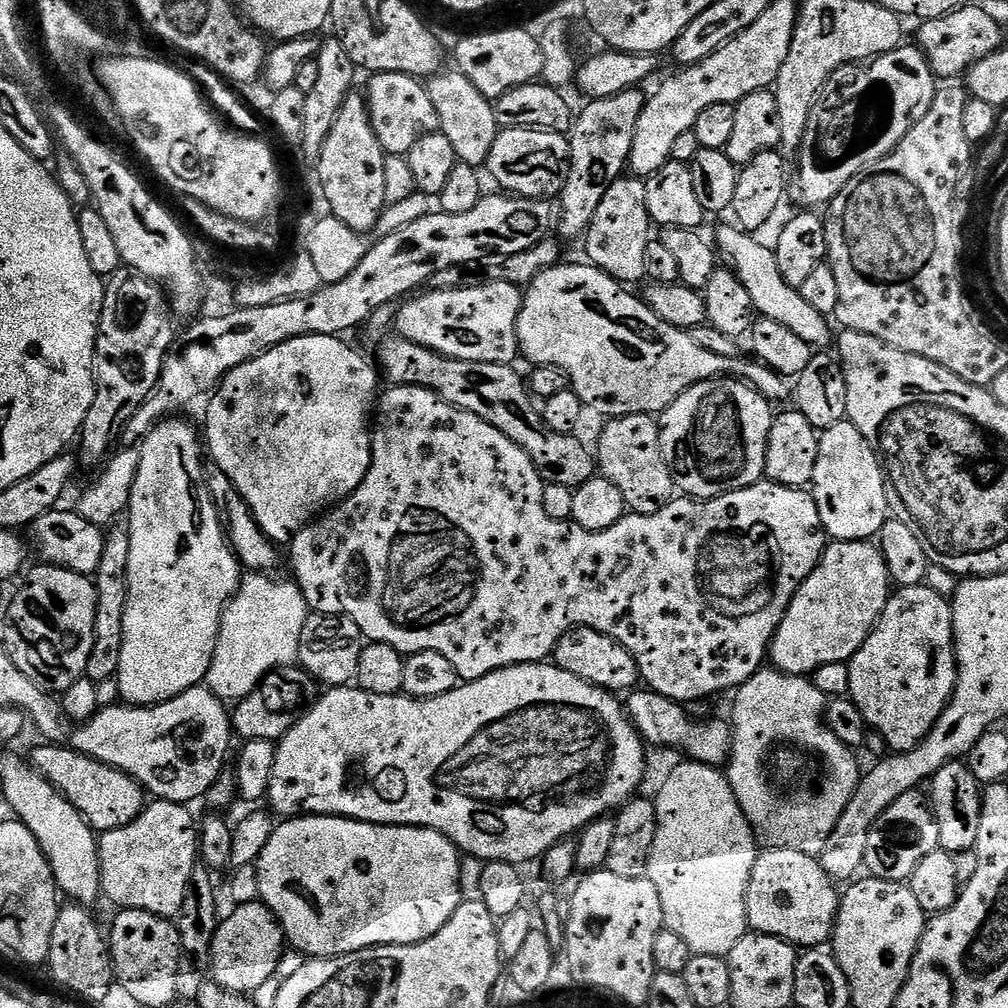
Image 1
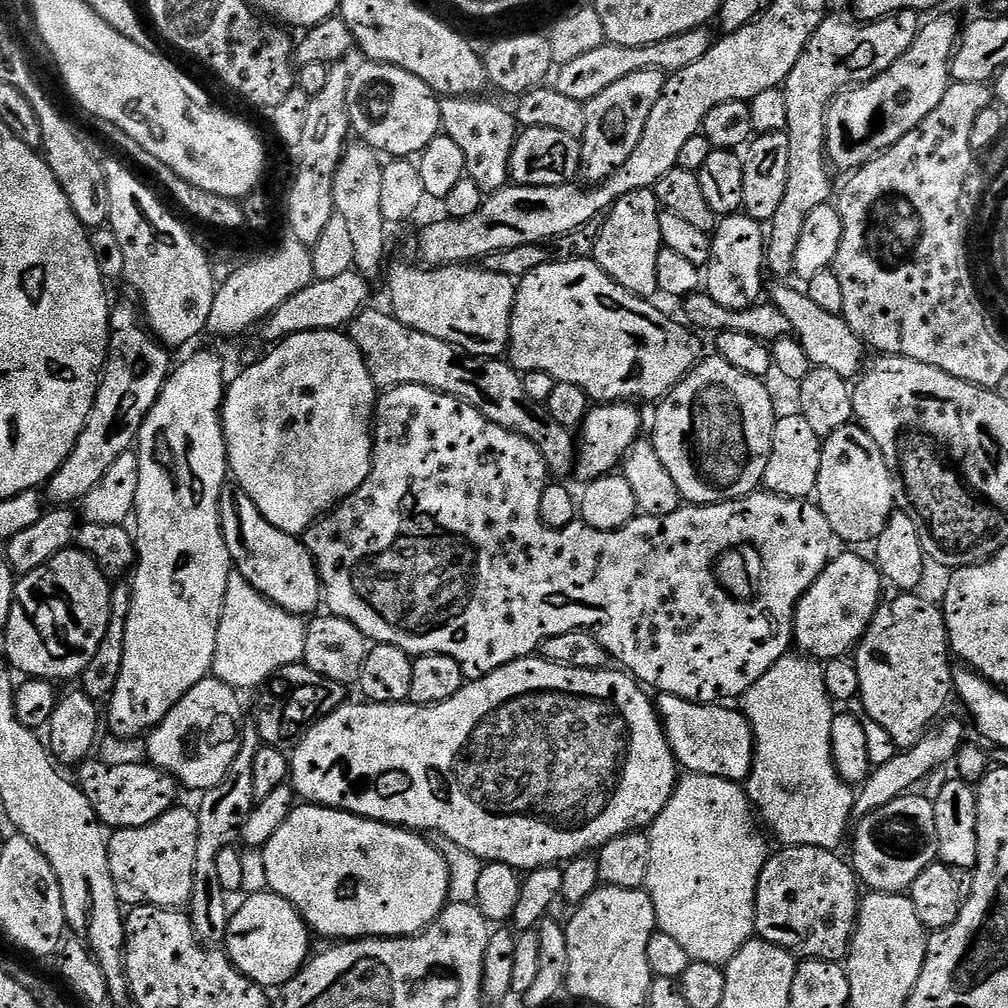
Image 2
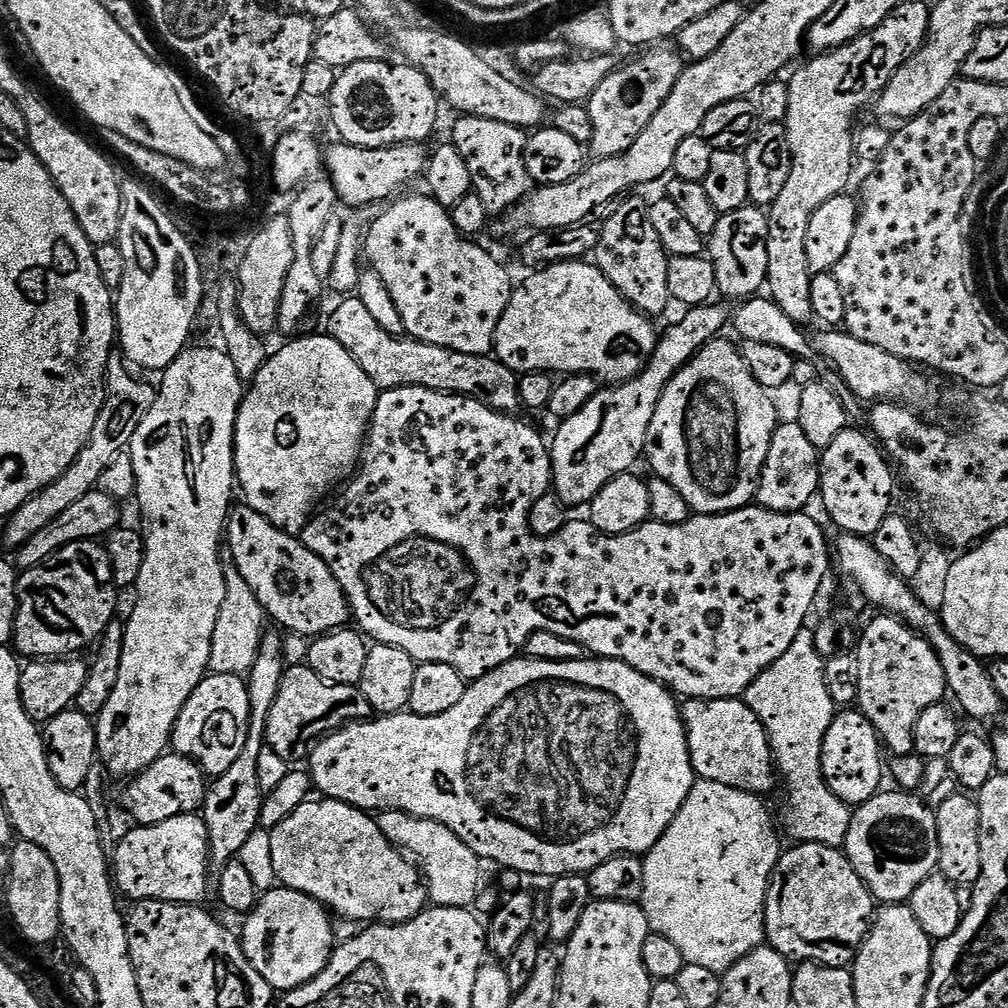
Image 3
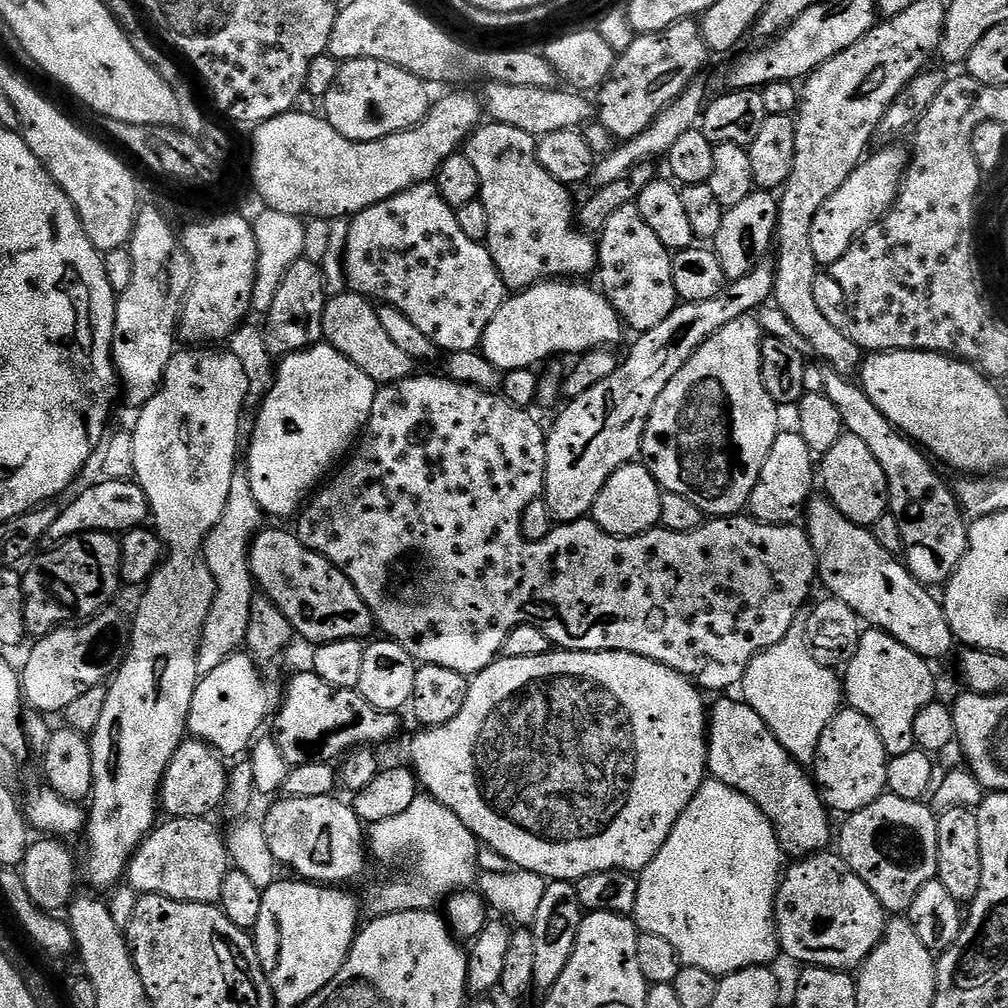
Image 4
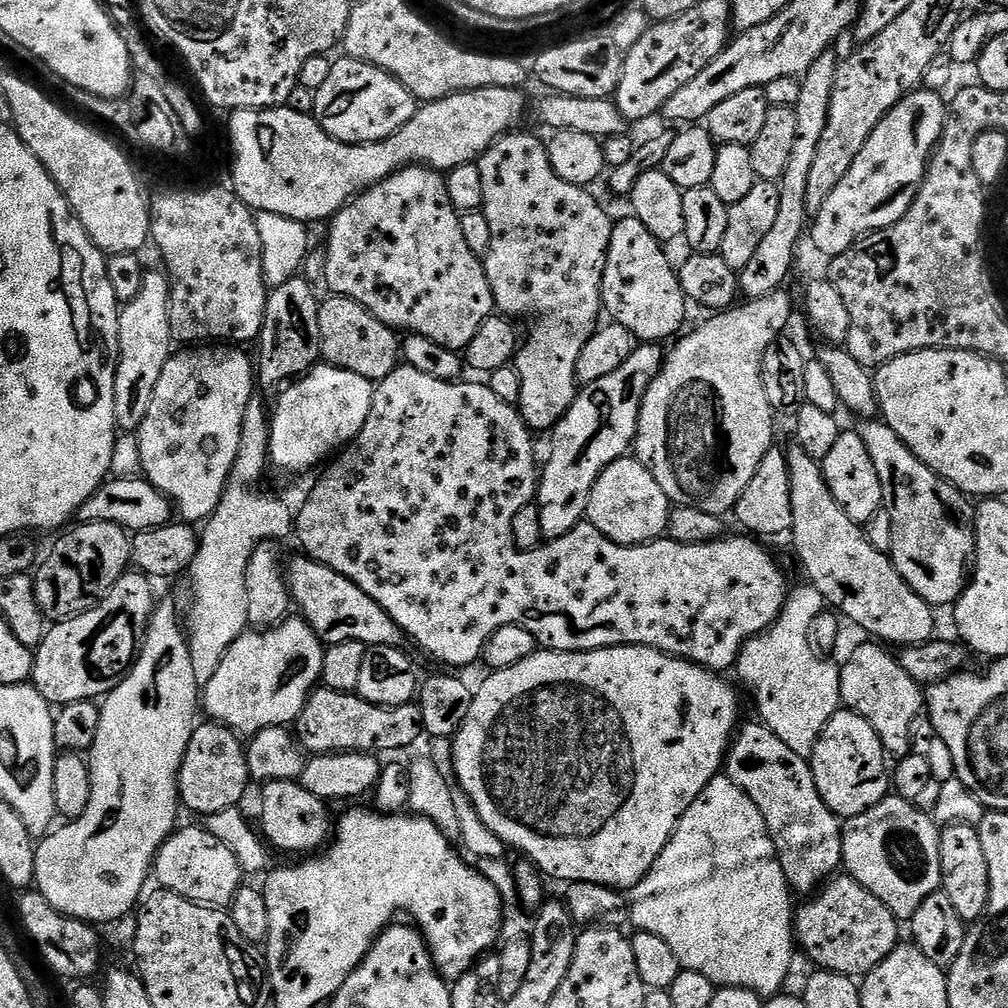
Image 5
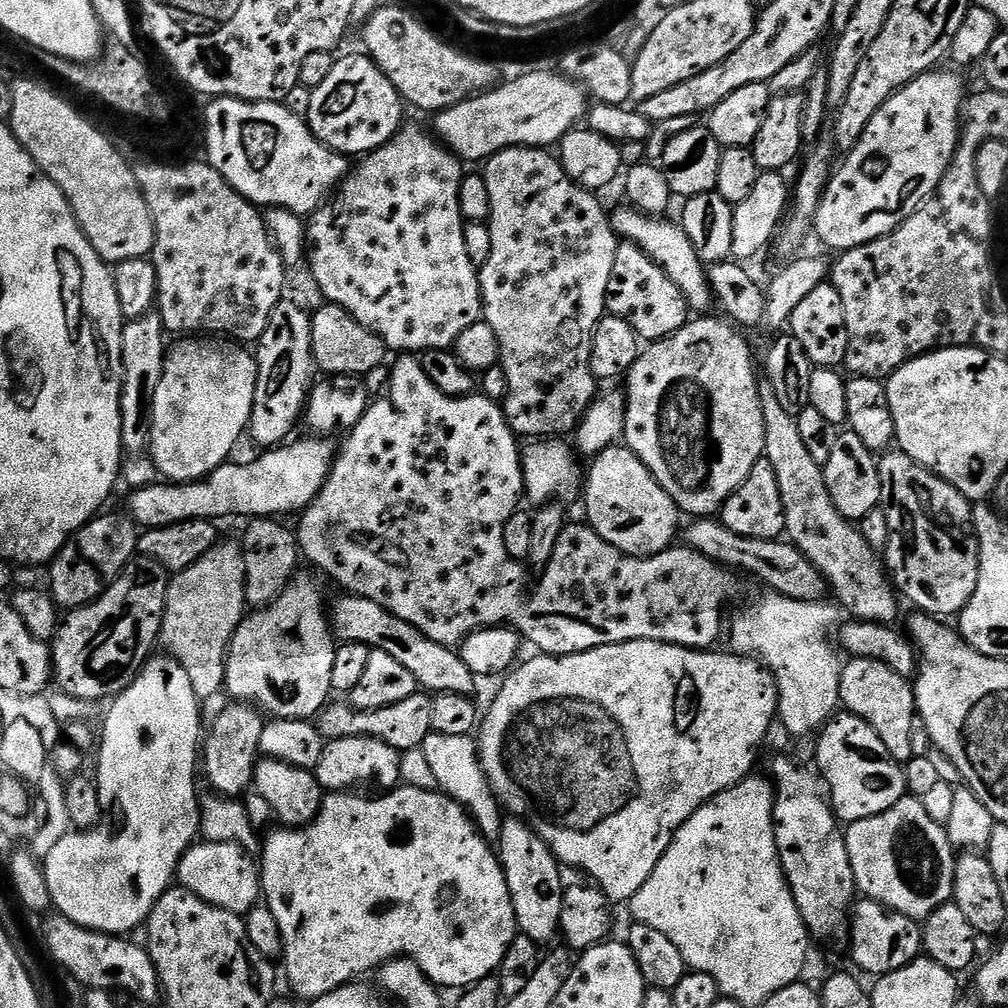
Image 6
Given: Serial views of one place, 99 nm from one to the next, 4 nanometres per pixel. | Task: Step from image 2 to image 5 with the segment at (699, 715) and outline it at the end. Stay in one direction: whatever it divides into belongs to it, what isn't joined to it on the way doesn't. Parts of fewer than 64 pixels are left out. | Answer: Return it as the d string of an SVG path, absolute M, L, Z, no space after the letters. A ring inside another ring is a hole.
M755 723L739 725L732 743L728 745L726 775L751 798L754 806L758 806L774 842L778 862L782 862L782 874L786 874L788 887L796 894L815 893L829 877L841 871L844 862L841 817L834 815L826 806L822 794L818 794L811 763L805 757L794 754L794 750L790 750L790 746L786 746L786 742L782 742L782 738L774 735L764 723Z

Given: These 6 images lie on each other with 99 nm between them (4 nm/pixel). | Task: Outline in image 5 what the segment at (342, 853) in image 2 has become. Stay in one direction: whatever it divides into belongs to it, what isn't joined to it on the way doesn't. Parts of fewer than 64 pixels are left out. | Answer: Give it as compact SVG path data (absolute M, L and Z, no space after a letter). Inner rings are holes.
M270 780L261 788L264 789L260 792L260 824L258 823L258 828L263 839L273 849L276 847L281 848L284 852L312 854L323 849L329 843L334 820L333 817L328 817L329 805L325 801L310 794L310 790L306 790L294 780Z

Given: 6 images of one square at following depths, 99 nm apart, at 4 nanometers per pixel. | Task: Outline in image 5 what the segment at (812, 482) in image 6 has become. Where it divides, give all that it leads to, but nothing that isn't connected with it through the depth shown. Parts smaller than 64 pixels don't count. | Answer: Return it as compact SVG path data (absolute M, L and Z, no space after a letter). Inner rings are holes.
M798 446L789 447L786 452L788 469L790 470L790 510L792 511L792 527L790 537L796 547L796 556L804 567L807 583L812 584L818 594L822 594L825 605L831 606L844 618L845 616L864 631L874 635L875 639L885 645L900 644L911 646L924 644L933 639L936 628L936 616L933 605L928 604L906 583L893 565L891 555L874 550L866 538L863 527L846 518L846 510L834 502L834 494L830 494L830 486L826 486L826 478L821 461L810 458L806 450Z

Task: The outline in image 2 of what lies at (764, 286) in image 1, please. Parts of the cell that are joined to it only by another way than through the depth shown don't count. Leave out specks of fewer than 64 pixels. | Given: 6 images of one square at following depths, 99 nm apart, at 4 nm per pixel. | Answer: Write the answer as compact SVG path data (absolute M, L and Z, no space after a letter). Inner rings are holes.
M784 282L777 284L780 285L773 290L770 302L786 316L786 322L790 322L791 335L799 340L802 350L806 350L806 358L810 358L815 367L834 370L834 374L842 374L844 380L855 381L866 364L866 345L858 338L858 334L854 334L854 330L850 330L843 315L835 316L820 309L815 302L810 302L807 291L787 288Z

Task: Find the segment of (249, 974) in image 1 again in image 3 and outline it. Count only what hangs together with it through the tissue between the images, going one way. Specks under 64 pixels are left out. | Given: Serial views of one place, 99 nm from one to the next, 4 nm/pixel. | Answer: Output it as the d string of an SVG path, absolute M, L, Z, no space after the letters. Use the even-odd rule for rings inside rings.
M277 886L259 897L256 907L247 913L245 920L248 921L244 924L244 932L242 931L244 953L254 966L254 970L258 970L258 974L262 974L262 978L266 978L266 982L277 993L293 992L295 988L301 988L306 982L318 978L322 970L326 970L334 945L337 943L332 932L334 920L329 909L314 898L293 888Z

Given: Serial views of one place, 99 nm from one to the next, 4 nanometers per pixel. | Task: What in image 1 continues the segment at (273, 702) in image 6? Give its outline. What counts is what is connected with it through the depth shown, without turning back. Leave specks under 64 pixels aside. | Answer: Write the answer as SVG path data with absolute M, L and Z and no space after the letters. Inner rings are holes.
M197 686L178 694L170 702L154 704L151 708L139 706L119 706L120 708L101 707L91 720L83 721L72 732L71 747L77 752L92 756L98 762L114 766L130 774L158 800L169 800L175 804L191 805L191 800L207 797L210 786L220 779L225 771L224 759L228 756L228 747L234 741L232 718L225 701L214 695L207 686Z

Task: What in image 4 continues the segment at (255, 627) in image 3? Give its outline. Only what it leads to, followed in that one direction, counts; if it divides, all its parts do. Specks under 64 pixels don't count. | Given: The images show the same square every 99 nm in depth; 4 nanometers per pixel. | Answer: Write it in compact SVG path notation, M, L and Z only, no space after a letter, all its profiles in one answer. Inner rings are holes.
M237 467L230 482L230 498L226 498L226 510L218 518L218 526L210 530L204 540L202 555L210 574L216 580L214 602L208 611L204 628L200 631L200 649L196 651L196 661L200 676L218 670L226 658L241 651L246 638L246 626L250 626L250 606L254 595L254 581L249 564L249 548L253 537L265 527L266 513L258 506L254 490L250 490L247 467Z

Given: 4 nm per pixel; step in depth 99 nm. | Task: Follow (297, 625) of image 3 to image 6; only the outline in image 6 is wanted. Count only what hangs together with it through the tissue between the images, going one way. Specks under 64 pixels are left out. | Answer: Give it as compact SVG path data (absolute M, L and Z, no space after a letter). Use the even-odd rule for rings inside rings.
M341 595L330 608L333 635L343 643L356 641L370 648L380 649L393 655L406 670L413 674L417 685L427 693L448 692L472 696L476 677L462 662L459 653L428 638L416 626L386 611L380 604L362 596Z

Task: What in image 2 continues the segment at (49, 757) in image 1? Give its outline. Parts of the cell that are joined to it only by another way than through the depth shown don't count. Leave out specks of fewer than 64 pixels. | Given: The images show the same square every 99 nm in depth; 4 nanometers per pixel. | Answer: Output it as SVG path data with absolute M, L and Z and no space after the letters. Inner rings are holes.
M89 758L79 765L78 787L84 791L94 814L108 830L145 828L162 814L177 807L178 785L169 772L155 768L151 762L144 764L103 764Z

